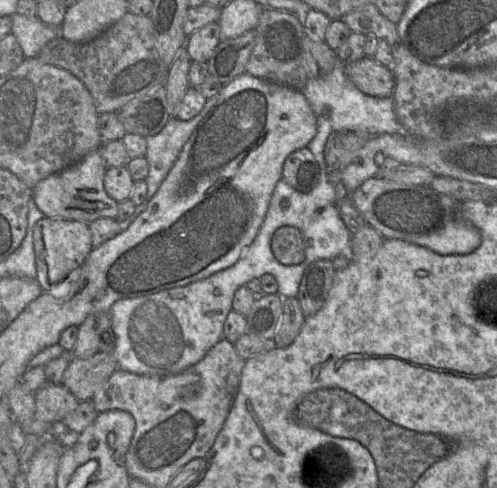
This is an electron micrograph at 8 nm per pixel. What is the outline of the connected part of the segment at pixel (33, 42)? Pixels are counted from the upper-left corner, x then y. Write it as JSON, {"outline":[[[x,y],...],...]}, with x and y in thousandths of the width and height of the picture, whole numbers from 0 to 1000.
{"outline":[[[24,33],[22,66],[34,80],[50,119],[72,117],[82,100],[119,70],[119,59],[89,49],[76,35]]]}

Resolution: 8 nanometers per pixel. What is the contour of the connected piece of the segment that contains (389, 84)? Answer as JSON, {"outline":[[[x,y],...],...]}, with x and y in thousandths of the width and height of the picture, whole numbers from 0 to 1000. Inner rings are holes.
{"outline":[[[734,115],[698,129],[694,143],[710,172],[732,193],[763,201],[789,199],[795,156],[787,139]]]}

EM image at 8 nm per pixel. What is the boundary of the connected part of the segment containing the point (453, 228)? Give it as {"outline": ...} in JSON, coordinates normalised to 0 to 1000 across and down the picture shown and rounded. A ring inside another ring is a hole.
{"outline":[[[755,363],[700,398],[710,420],[773,490],[801,490],[881,520],[944,520],[968,500],[964,471],[928,439],[928,414],[863,381],[827,381]]]}

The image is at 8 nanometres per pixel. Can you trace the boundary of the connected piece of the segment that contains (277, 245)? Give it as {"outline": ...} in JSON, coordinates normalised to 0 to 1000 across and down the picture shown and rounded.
{"outline":[[[571,463],[553,473],[545,490],[547,516],[569,543],[600,543],[616,527],[616,494],[602,469]]]}

